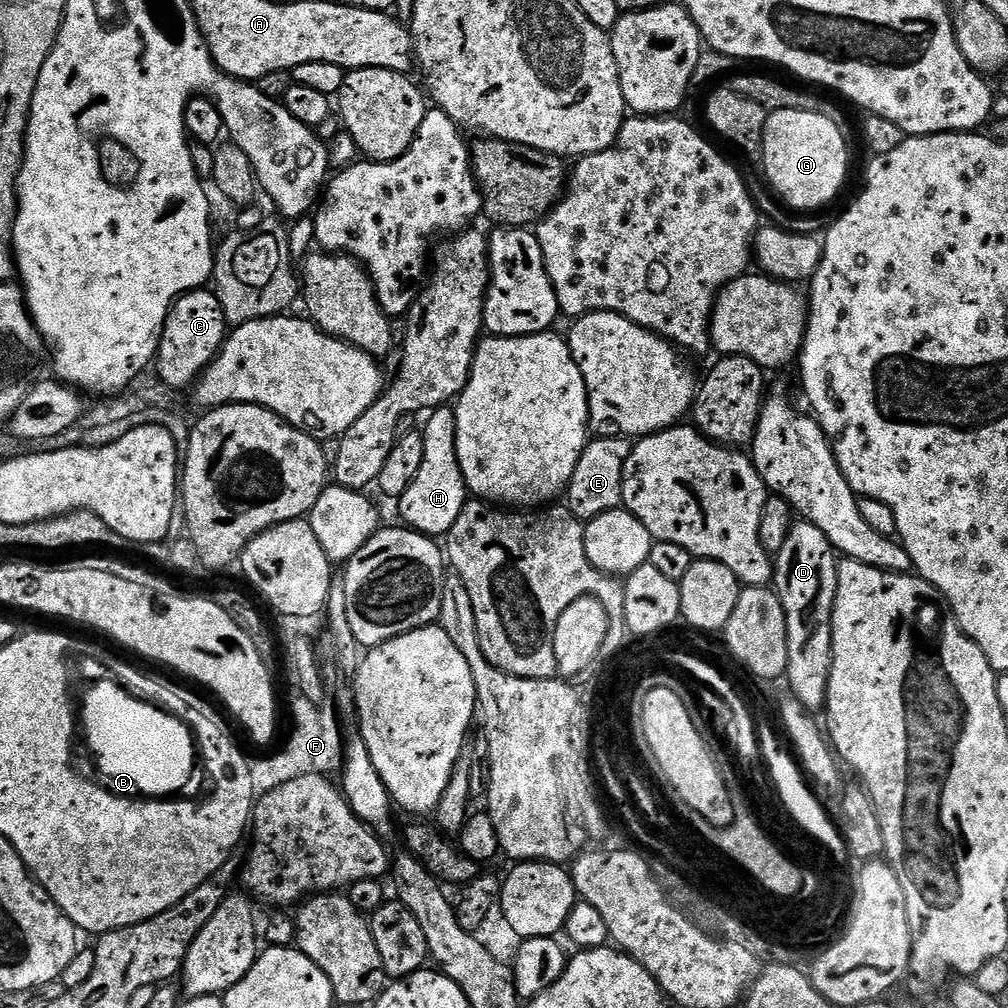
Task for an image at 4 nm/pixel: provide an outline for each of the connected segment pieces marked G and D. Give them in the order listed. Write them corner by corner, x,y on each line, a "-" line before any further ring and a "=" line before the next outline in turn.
806,110
768,113
764,127
764,172
776,192
792,208
820,208
844,188
848,176
848,144
839,124
=
809,520
793,523
782,550
774,554
772,584
776,597
782,602
786,616
786,650
788,670
786,681
792,687
791,695
808,710
823,709
828,698
828,667
832,665
832,607
838,586
838,553
832,543

